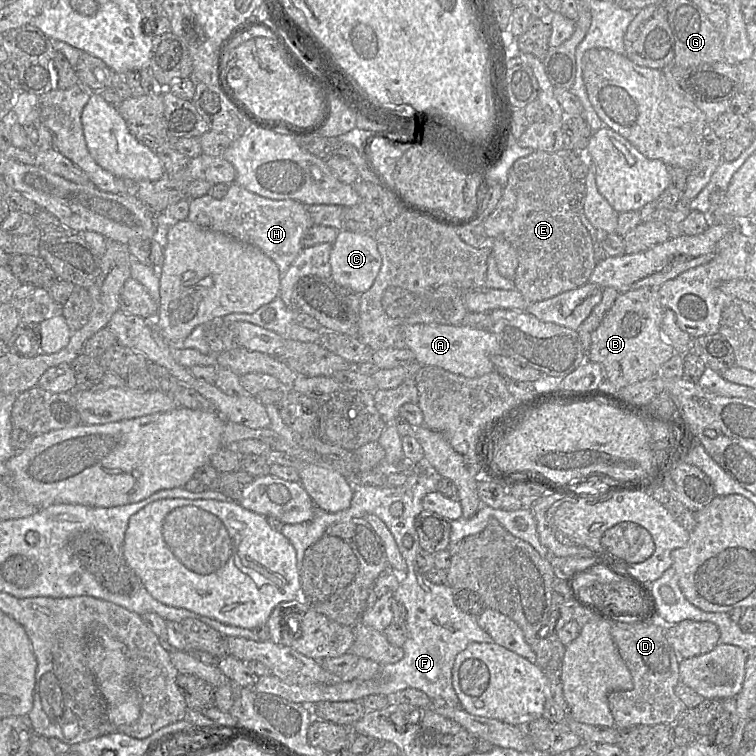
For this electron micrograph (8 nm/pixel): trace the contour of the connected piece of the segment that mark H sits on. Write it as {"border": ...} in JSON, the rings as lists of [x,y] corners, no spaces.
{"border":[[[235,182],[230,184],[222,199],[207,194],[189,200],[189,221],[259,248],[277,264],[282,275],[304,248],[303,236],[313,225],[305,204],[291,199],[269,199],[252,193]]]}

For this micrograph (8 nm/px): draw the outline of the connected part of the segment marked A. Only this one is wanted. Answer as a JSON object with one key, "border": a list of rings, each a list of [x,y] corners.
{"border":[[[412,324],[402,326],[402,335],[407,348],[409,348],[416,357],[416,362],[422,366],[437,366],[446,371],[458,374],[467,378],[477,378],[495,370],[491,360],[493,355],[501,354],[499,342],[491,331],[471,328],[463,325],[446,324]]]}

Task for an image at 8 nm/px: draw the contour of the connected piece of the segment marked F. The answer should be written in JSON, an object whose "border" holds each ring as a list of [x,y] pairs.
{"border":[[[418,538],[411,548],[398,546],[407,565],[393,599],[401,602],[407,611],[406,642],[402,646],[403,658],[394,664],[382,666],[378,677],[370,680],[333,680],[329,683],[296,685],[289,684],[273,674],[260,676],[254,685],[259,692],[270,693],[294,703],[313,707],[320,702],[362,701],[373,694],[393,697],[398,692],[414,688],[424,692],[433,704],[459,705],[457,694],[452,685],[452,668],[456,656],[471,642],[492,643],[492,637],[486,633],[474,617],[461,610],[454,602],[453,589],[447,584],[434,584],[425,574],[419,572],[416,565]]]}

